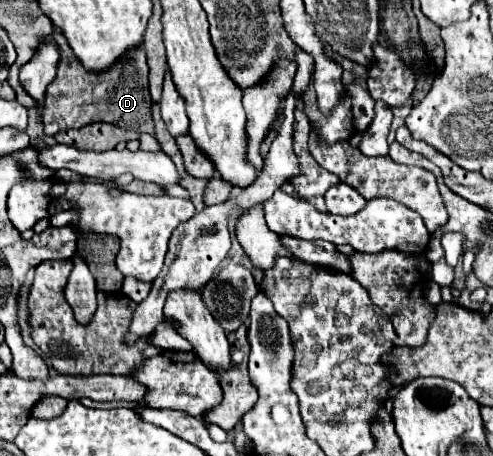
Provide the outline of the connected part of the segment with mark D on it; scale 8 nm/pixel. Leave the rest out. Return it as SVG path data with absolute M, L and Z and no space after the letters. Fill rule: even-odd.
M54 35L54 41L60 49L60 63L56 79L48 85L46 105L44 105L44 133L54 135L60 129L74 129L80 125L90 125L98 121L106 121L118 125L122 129L134 129L138 133L154 135L154 125L150 117L150 91L148 91L148 65L144 47L138 47L126 61L118 61L110 73L102 73L102 77L90 77L74 53L70 53L66 39L62 35ZM114 85L114 87L112 87Z

